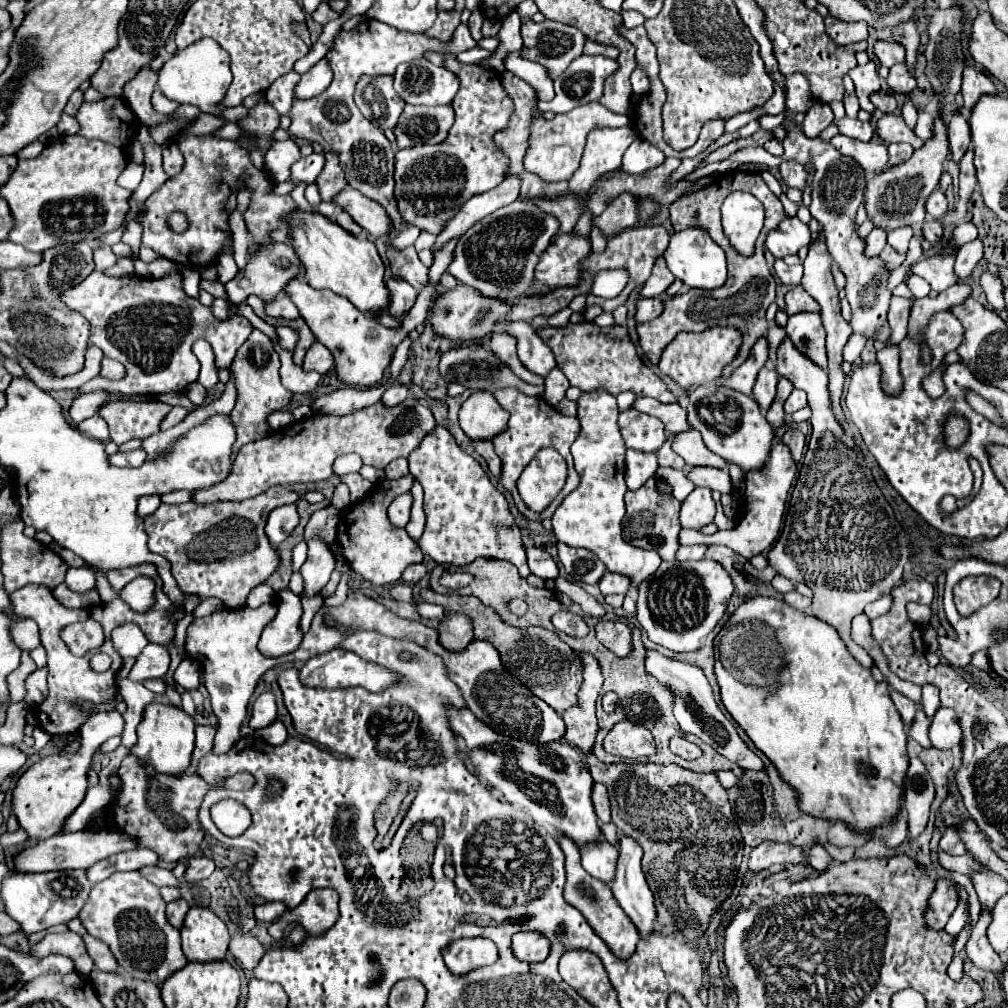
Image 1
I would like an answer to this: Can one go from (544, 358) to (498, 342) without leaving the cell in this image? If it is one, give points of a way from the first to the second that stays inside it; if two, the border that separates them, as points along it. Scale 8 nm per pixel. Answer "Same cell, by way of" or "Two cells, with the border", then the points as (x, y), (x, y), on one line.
Two cells, with the border (498, 331), (503, 331), (516, 337), (517, 354), (524, 367), (528, 371), (544, 378)

